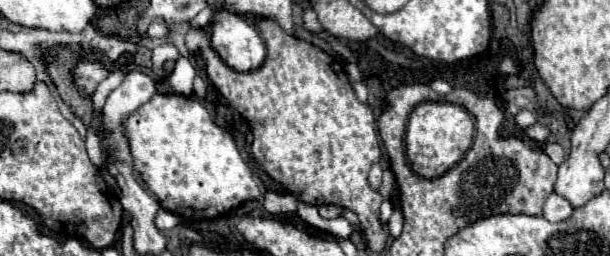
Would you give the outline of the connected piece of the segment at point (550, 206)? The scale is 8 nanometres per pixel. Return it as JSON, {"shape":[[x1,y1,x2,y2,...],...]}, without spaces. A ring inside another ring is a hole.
{"shape":[[552,193,544,203,544,219,552,221,552,223,564,221,566,217,570,217,570,213,572,213,572,205,556,193]]}

